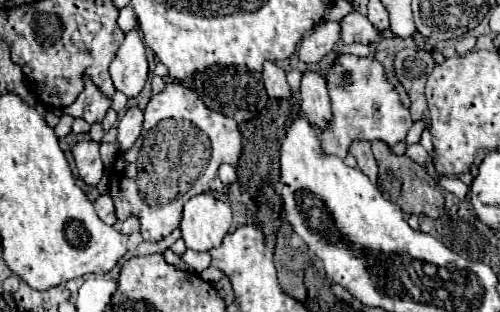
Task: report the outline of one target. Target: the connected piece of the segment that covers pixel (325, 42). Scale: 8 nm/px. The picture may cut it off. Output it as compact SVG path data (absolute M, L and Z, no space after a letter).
M322 22L312 32L308 32L302 38L302 44L298 48L300 60L306 64L320 62L338 42L340 38L340 24L338 22Z

